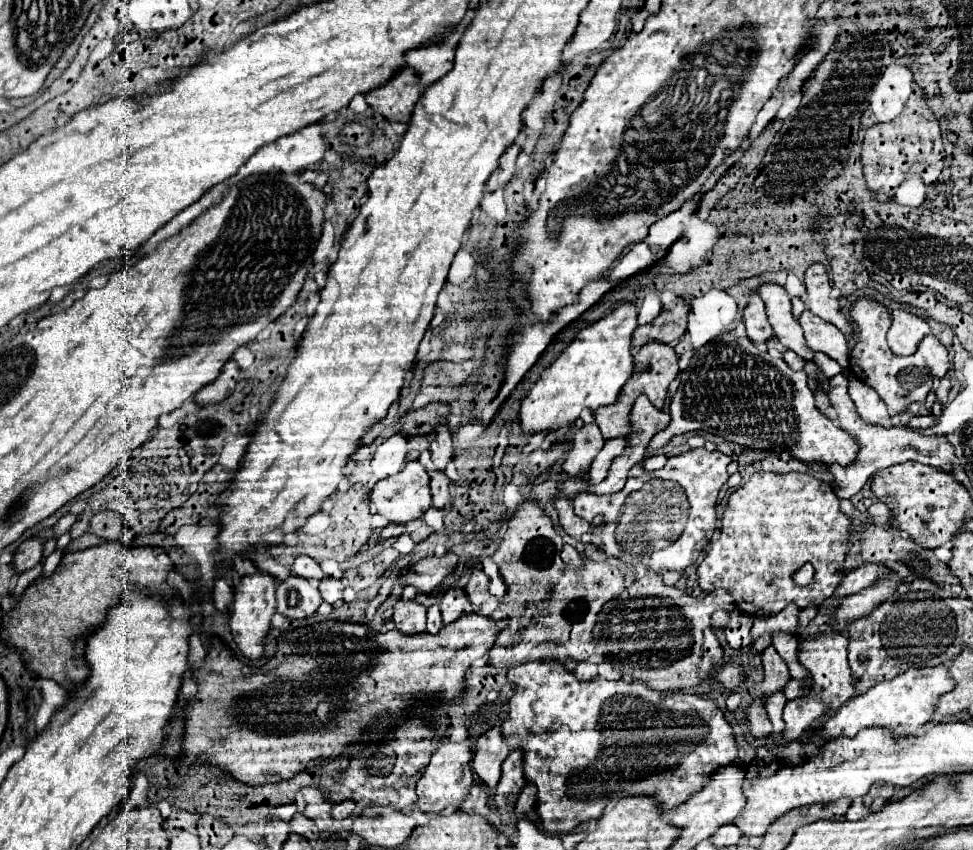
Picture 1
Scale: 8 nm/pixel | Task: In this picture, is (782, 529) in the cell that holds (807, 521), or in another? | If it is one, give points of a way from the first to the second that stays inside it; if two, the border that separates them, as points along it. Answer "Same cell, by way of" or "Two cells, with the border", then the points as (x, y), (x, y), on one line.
Same cell, by way of (802, 526)

